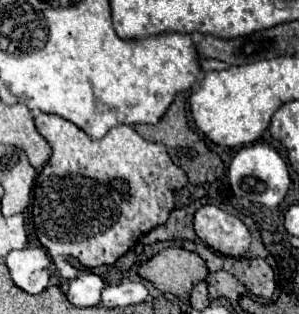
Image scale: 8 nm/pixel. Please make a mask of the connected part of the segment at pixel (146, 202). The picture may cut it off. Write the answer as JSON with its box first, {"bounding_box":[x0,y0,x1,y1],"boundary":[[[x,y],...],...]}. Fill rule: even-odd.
{"bounding_box":[33,113,188,279],"boundary":[[[35,113],[35,127],[51,145],[51,157],[37,175],[33,187],[35,235],[51,255],[59,275],[65,279],[73,279],[79,273],[67,263],[67,257],[75,257],[83,267],[115,263],[141,235],[167,221],[173,190],[180,190],[188,184],[185,171],[171,161],[165,145],[145,141],[131,125],[113,127],[101,141],[93,141],[85,131],[59,115]]]}

